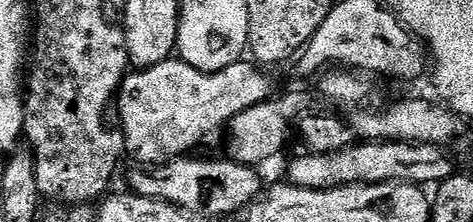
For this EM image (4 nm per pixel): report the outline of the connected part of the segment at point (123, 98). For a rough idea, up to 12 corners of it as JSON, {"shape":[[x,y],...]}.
{"shape":[[171,57],[116,96],[142,165],[189,156],[273,81],[257,62],[216,73]]}

